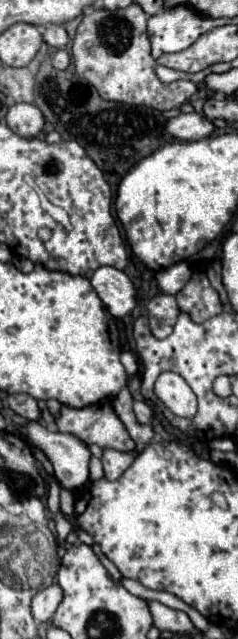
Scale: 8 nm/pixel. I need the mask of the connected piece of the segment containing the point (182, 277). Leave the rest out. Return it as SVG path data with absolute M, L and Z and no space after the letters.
M178 262L176 266L170 266L168 270L158 272L158 288L164 294L178 294L182 286L190 280L192 270L188 262Z

